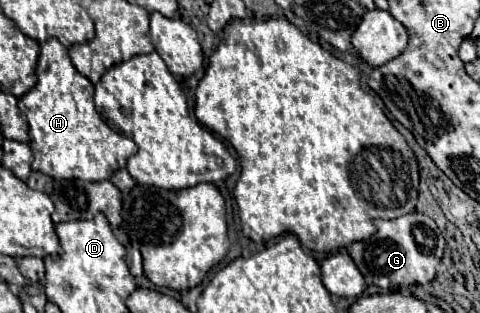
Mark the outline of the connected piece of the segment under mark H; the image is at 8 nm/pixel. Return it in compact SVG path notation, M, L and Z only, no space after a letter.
M50 37L40 47L38 83L30 93L18 99L18 107L30 125L30 149L34 153L32 169L50 175L52 179L84 179L104 181L112 173L126 167L130 155L138 151L134 141L112 127L100 117L94 107L94 85L76 71L68 57L68 49Z

